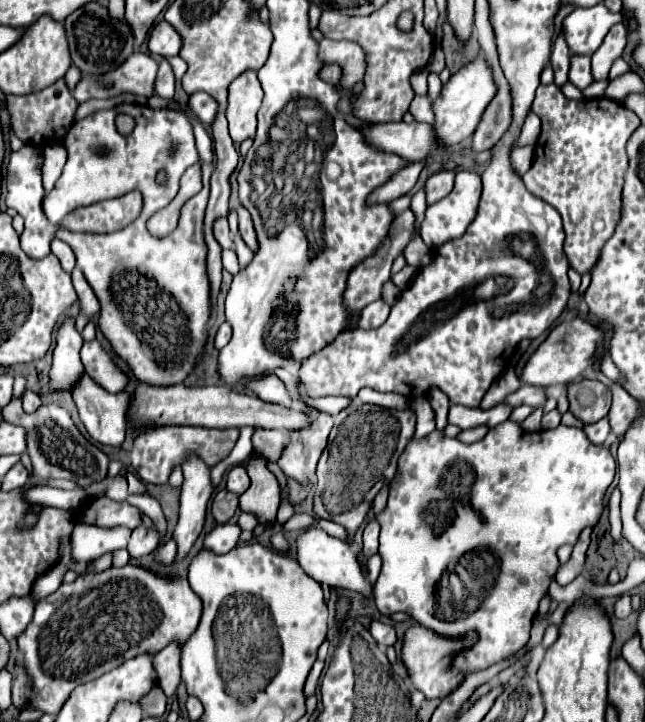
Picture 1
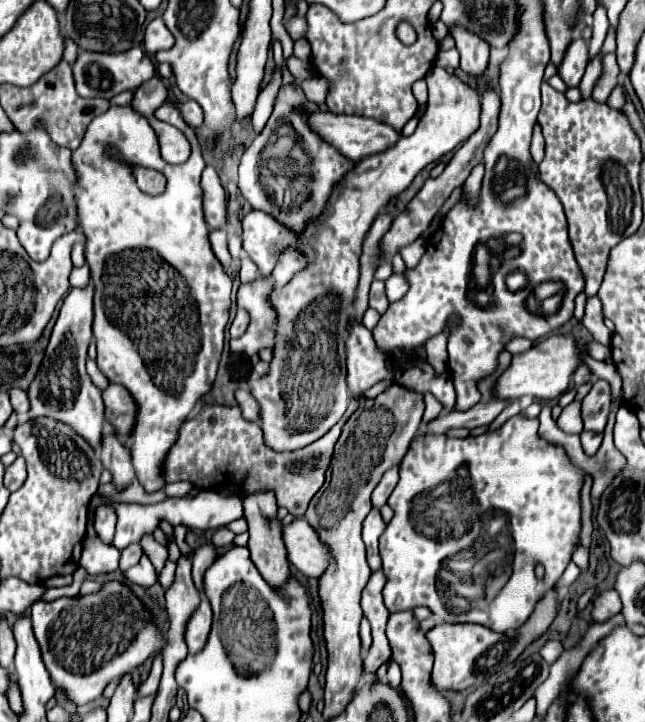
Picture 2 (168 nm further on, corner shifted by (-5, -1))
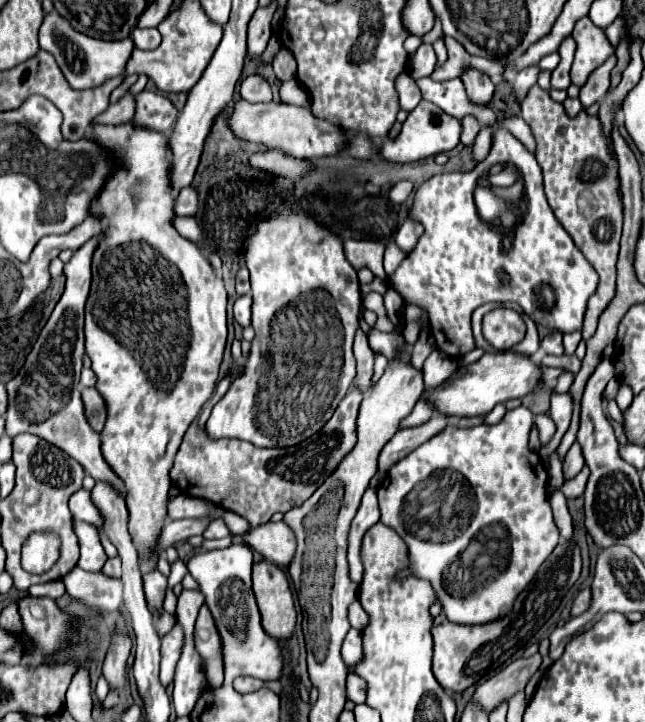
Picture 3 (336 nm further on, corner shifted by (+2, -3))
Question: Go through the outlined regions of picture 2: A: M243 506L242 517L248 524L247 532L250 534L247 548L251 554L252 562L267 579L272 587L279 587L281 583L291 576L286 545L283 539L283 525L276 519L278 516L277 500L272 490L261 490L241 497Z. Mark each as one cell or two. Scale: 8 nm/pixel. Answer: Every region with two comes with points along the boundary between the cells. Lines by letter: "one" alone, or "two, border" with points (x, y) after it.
A: one

